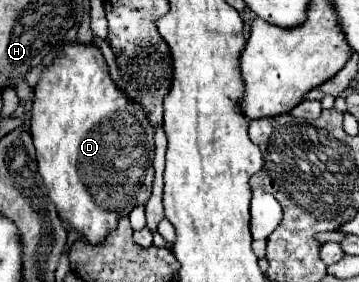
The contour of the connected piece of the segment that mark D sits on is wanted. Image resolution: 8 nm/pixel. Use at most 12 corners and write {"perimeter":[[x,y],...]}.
{"perimeter":[[94,45],[34,87],[60,219],[100,245],[152,193],[154,129]]}

